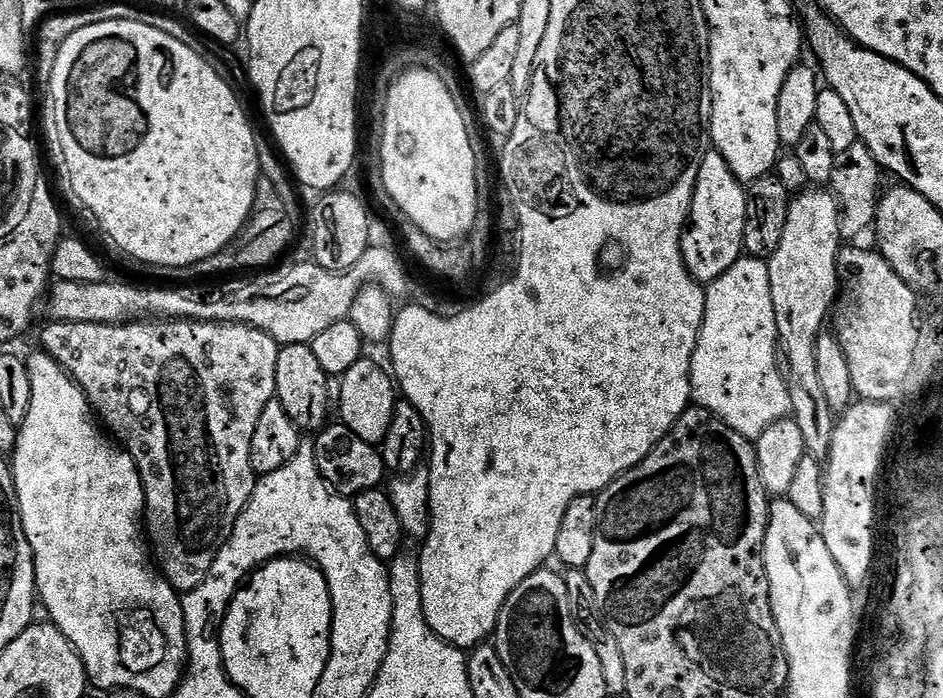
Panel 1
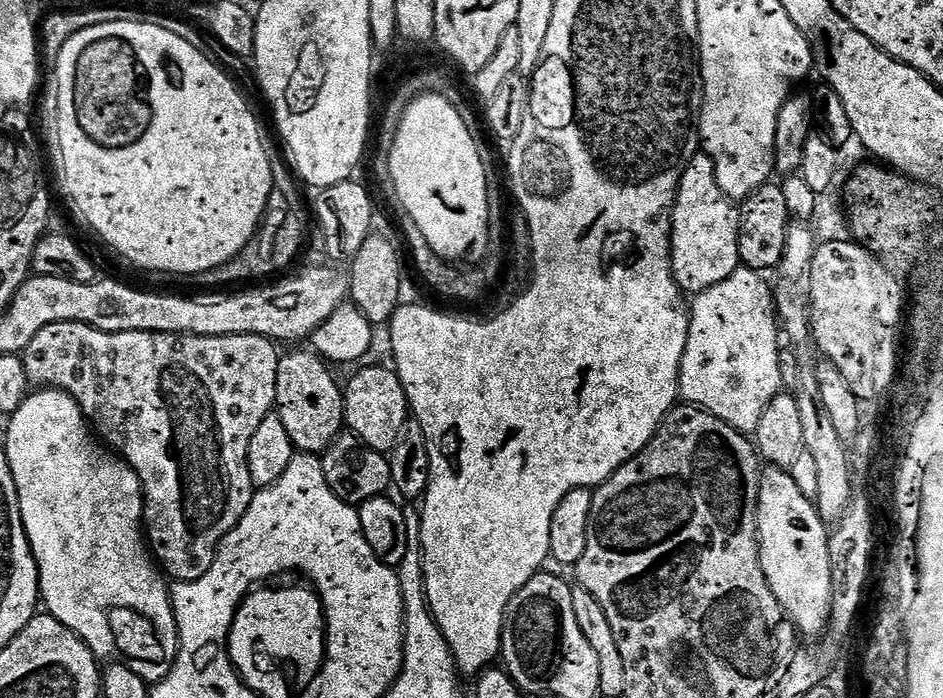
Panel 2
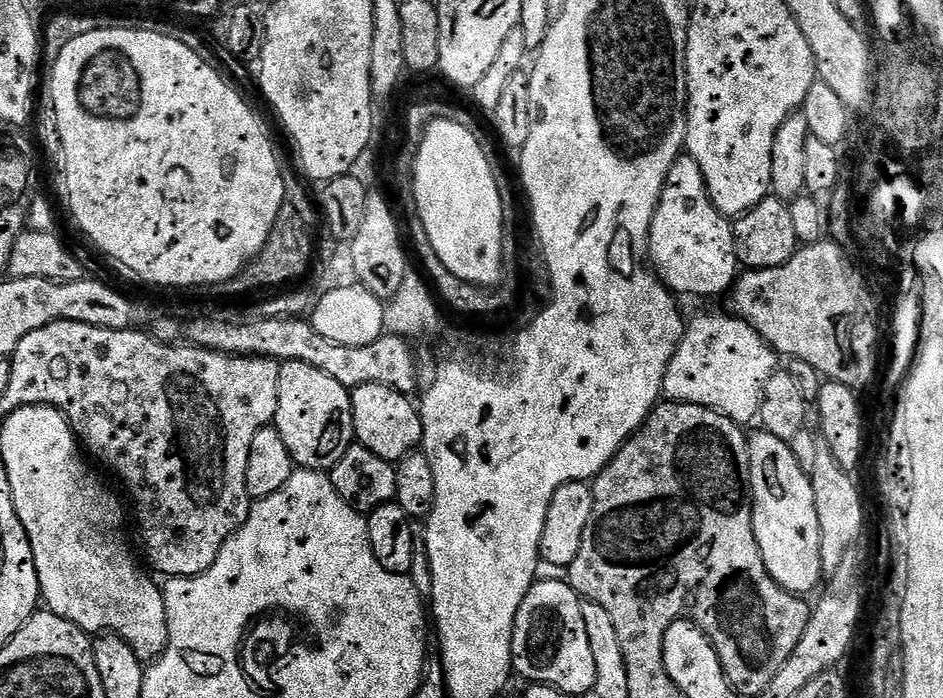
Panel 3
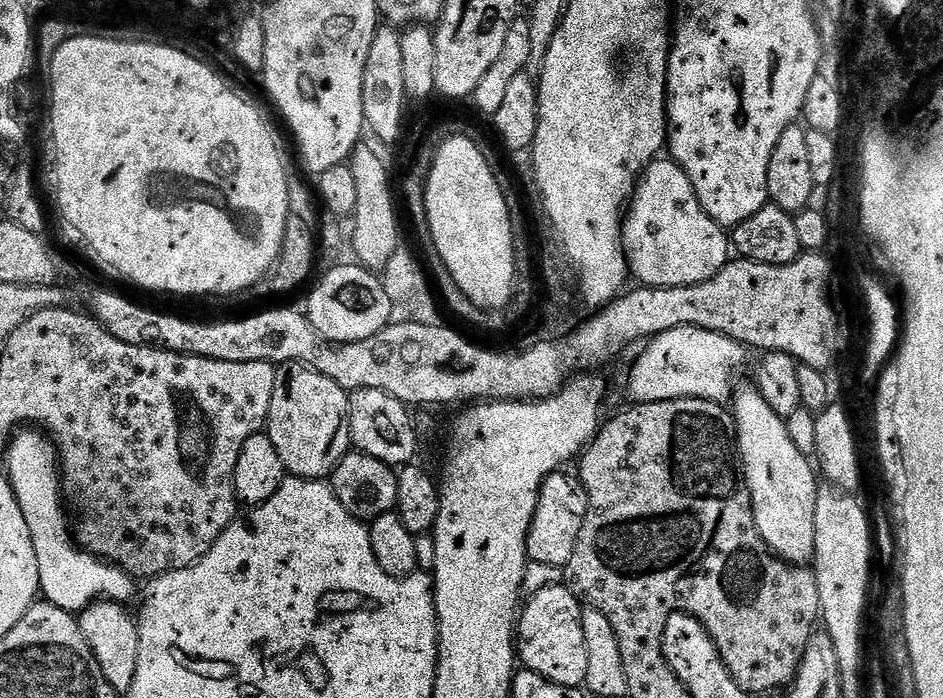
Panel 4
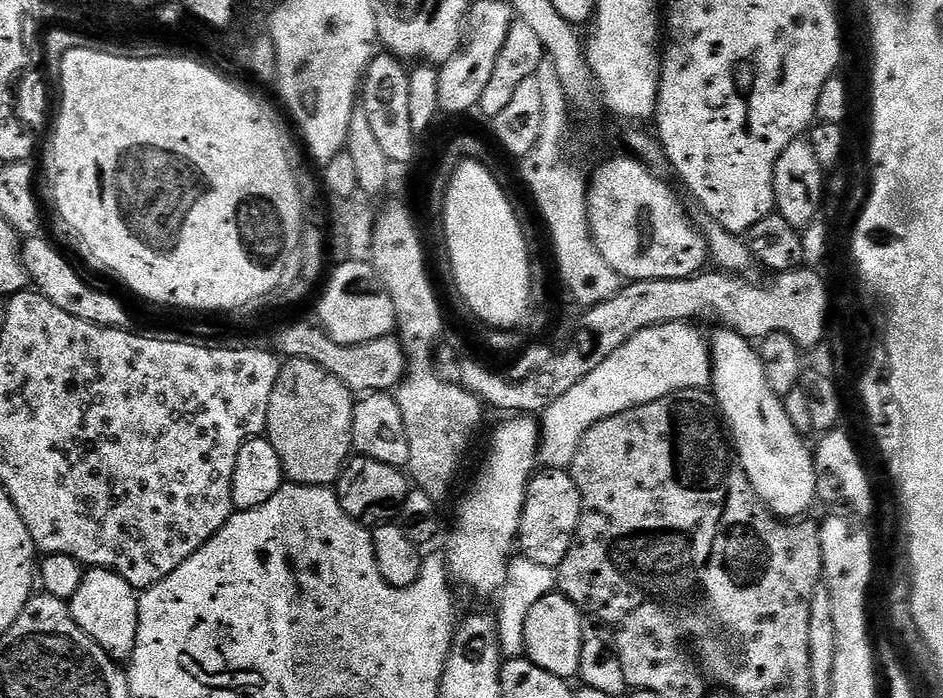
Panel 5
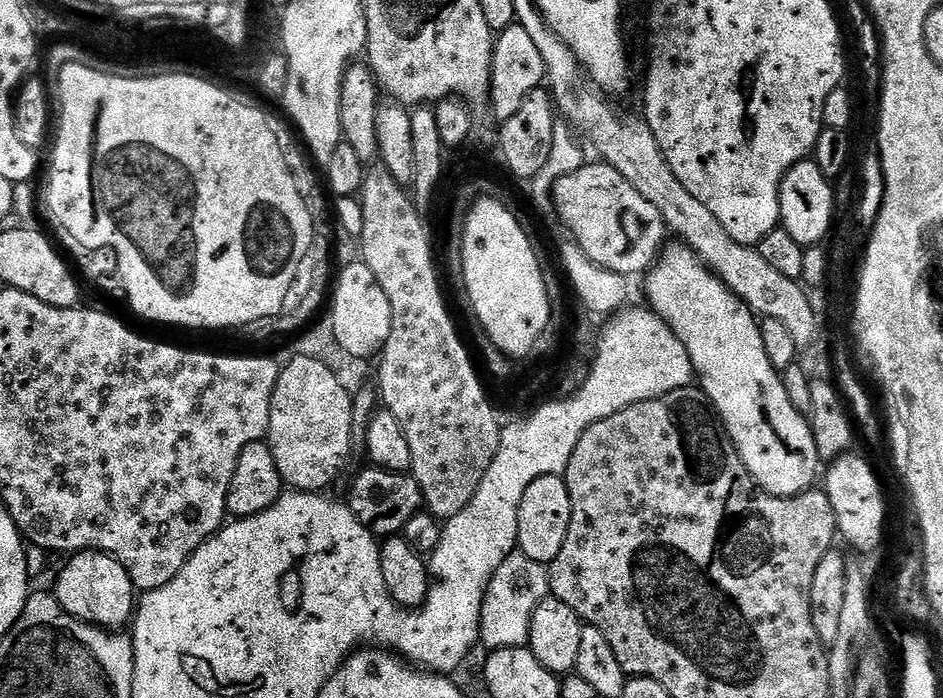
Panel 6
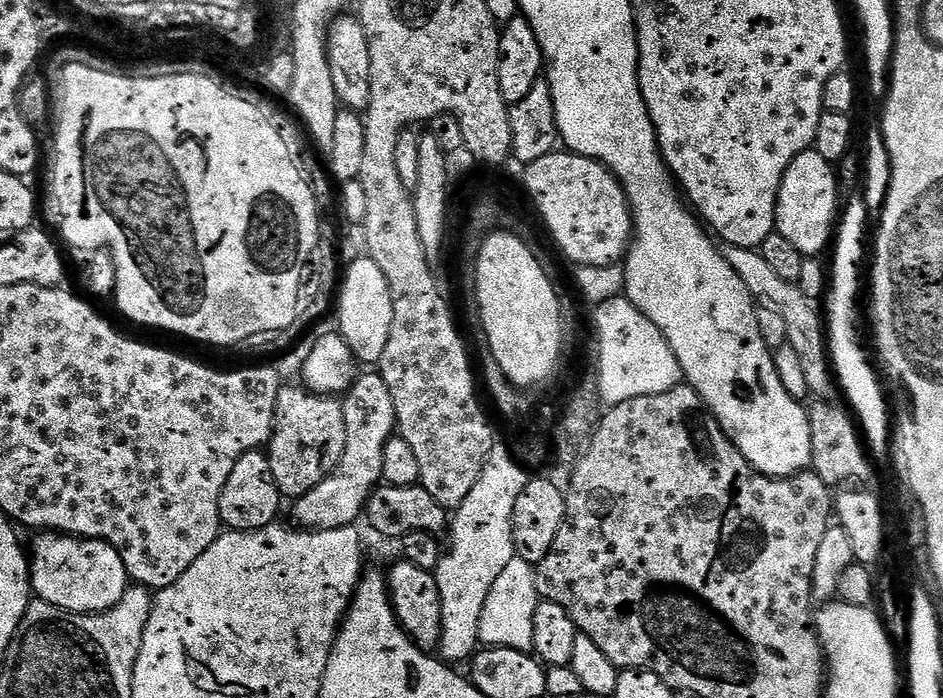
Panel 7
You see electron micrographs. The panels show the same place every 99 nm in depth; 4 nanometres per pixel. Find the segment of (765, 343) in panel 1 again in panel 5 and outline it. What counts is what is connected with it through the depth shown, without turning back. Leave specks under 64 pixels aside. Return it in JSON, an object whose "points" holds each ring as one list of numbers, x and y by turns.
{"points":[[691,323,682,324,659,324,653,328,642,330,630,338,598,370,586,374,578,386,573,386,571,390,566,390,558,402,550,405,542,413,542,423,540,424,540,446,538,449,538,460,540,460,545,469,548,470,568,470,571,469,574,462,574,454,578,454,578,446,590,430,598,422,610,418,614,414,622,414,634,406,642,406,654,402,663,396,669,396,681,390,690,390,691,388,707,389,712,383,712,353,706,338,700,334,699,327]]}

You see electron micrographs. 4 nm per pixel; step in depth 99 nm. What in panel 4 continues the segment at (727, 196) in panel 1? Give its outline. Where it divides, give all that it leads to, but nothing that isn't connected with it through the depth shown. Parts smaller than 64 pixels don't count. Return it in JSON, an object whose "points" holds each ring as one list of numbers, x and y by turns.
{"points":[[657,158,652,161,640,177,636,192,626,209,624,217,624,254,628,257,631,275,636,276,646,288,678,288,694,286,714,278,729,263,730,236,725,229,706,214,690,178,675,160]]}

